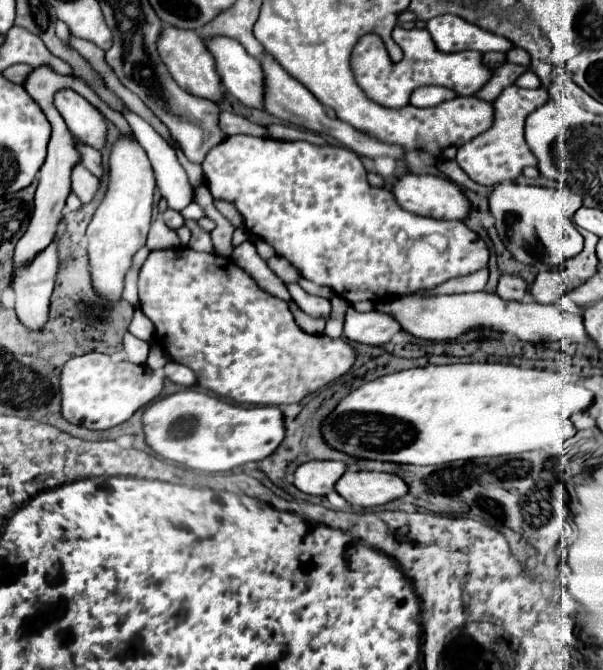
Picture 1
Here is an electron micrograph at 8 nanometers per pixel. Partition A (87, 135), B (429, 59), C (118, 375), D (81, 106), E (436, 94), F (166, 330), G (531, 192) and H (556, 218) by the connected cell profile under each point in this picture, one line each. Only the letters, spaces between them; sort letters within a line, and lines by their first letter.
A D
B
C
E
F
G H

